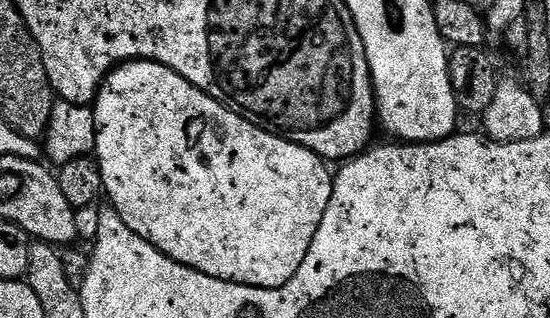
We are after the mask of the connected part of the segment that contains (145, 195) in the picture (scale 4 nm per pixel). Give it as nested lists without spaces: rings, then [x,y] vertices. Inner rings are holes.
[[[126,60],[125,63],[117,65],[105,77],[91,107],[97,131],[95,159],[97,169],[101,172],[104,195],[107,200],[109,196],[108,203],[119,214],[119,218],[123,218],[123,222],[127,222],[127,226],[131,226],[131,230],[139,234],[139,238],[151,242],[151,246],[155,246],[161,252],[166,252],[175,262],[183,266],[191,266],[211,278],[230,280],[252,288],[278,290],[284,289],[284,284],[294,283],[299,266],[303,266],[303,258],[307,258],[307,254],[314,251],[315,241],[322,231],[321,223],[323,214],[327,210],[327,202],[331,202],[333,176],[330,165],[326,161],[303,146],[292,144],[290,140],[284,140],[282,136],[265,132],[259,126],[247,122],[239,114],[235,114],[215,98],[211,98],[206,92],[199,90],[191,82],[187,82],[187,78],[175,74],[175,70],[154,60]]]

